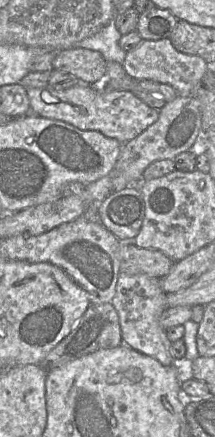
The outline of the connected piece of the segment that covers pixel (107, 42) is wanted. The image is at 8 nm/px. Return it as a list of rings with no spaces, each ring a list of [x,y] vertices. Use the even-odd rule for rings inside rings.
[[[111,22],[95,35],[76,43],[74,47],[98,51],[106,62],[113,61],[123,64],[127,52],[119,44],[121,36],[114,22]]]

